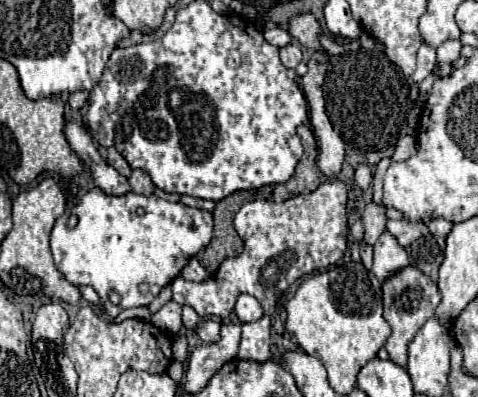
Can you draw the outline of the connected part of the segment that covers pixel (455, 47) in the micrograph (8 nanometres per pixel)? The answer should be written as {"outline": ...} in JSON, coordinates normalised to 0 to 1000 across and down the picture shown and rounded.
{"outline":[[[931,101],[927,111],[918,111],[914,121],[914,181],[918,186],[939,186],[948,176],[944,156],[960,146],[964,131],[964,106],[960,101]]]}

